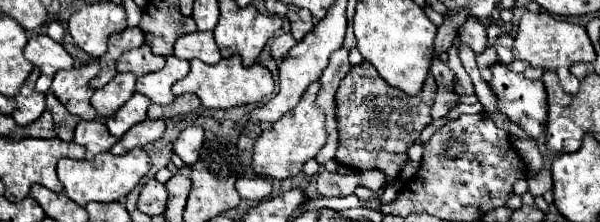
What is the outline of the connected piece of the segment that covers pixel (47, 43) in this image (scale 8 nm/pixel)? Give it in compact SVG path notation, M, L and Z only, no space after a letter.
M34 35L28 39L28 45L24 47L24 57L40 67L42 75L36 81L36 91L46 93L50 89L50 83L60 69L70 69L74 67L72 55L54 39L48 35Z

